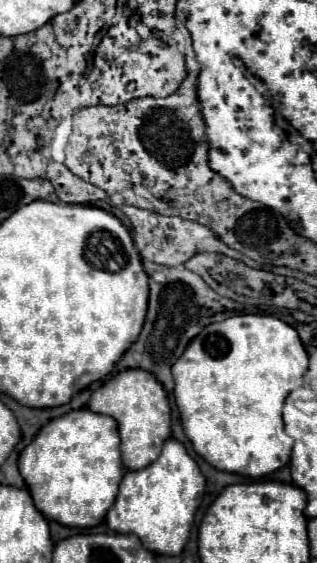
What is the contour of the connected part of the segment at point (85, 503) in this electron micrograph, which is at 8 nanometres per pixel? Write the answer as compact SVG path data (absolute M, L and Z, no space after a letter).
M77 409L49 421L37 433L33 443L21 451L19 471L21 471L21 477L25 479L25 485L33 497L37 511L41 511L47 519L53 519L67 527L81 527L81 529L91 529L99 525L105 519L109 507L115 503L119 483L125 475L123 463L121 463L121 451L119 451L117 421L107 415L91 413L89 409Z

